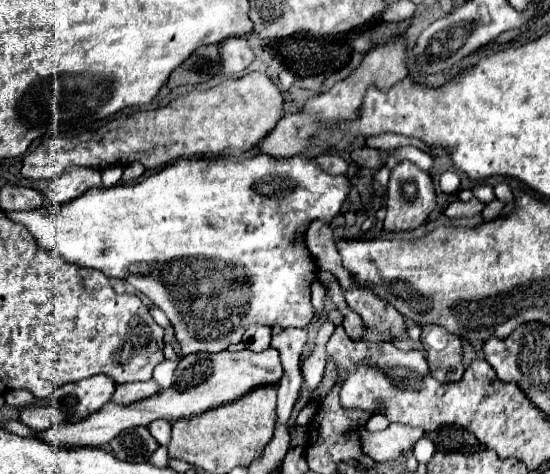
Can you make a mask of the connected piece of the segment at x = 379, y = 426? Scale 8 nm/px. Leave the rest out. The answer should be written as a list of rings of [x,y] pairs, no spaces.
[[[374,414],[374,416],[364,424],[364,428],[366,428],[368,432],[384,430],[384,428],[388,428],[388,418],[386,418],[384,414]]]

